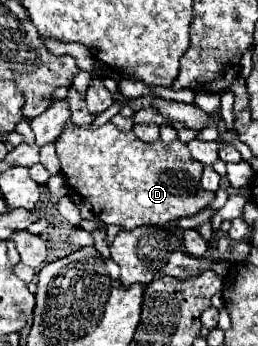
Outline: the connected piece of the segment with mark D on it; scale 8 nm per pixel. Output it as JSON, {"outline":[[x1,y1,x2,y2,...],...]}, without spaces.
{"outline":[[66,122,56,152,70,188,92,204,104,224,116,224,124,230,194,216,216,198,214,192,200,186,200,178,190,178,190,150,180,140,164,146,162,140,142,142,134,132,122,132,110,122,98,130]]}

